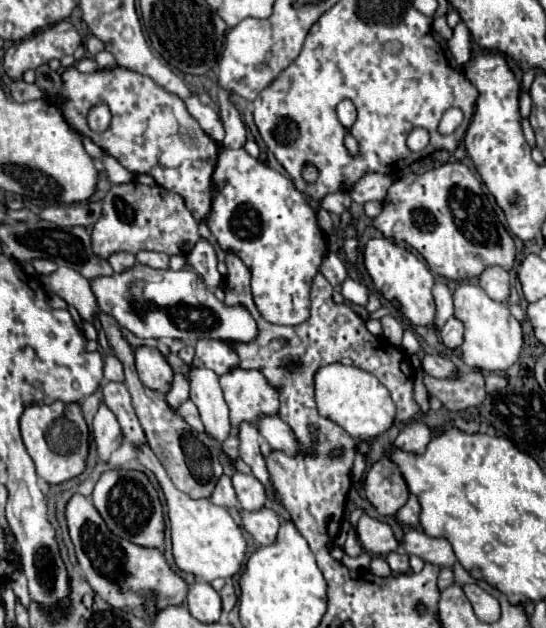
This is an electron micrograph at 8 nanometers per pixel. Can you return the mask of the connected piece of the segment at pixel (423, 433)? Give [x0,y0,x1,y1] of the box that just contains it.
[393,420,431,454]

